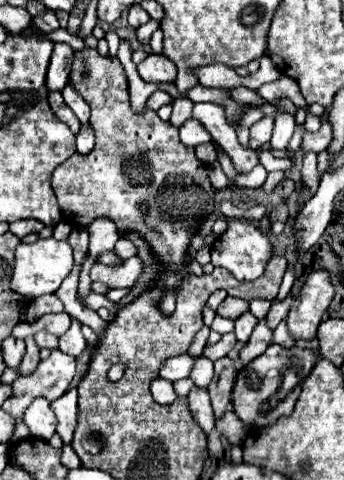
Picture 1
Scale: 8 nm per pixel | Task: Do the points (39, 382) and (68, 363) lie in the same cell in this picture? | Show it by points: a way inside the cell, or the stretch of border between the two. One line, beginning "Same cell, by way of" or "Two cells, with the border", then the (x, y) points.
Same cell, by way of (43, 380)

